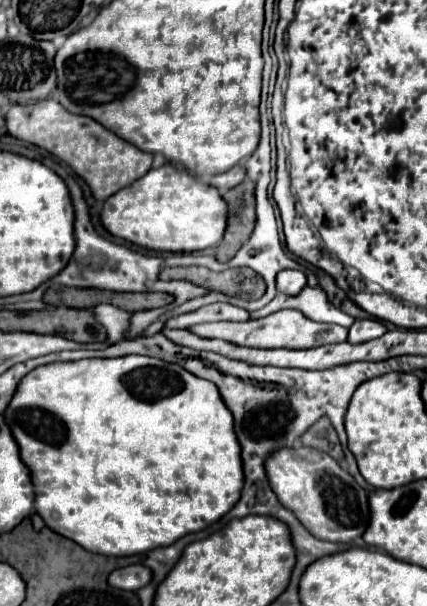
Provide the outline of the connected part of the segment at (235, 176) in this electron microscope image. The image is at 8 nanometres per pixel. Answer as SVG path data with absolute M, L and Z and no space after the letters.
M235 165L235 167L233 167L231 171L227 171L227 173L209 177L209 185L213 185L213 187L219 189L219 191L227 191L227 189L239 185L243 179L245 179L245 171L243 171L243 167L241 167L241 165Z

